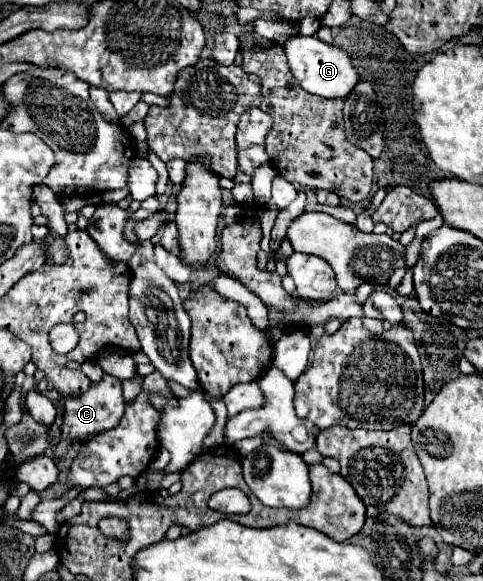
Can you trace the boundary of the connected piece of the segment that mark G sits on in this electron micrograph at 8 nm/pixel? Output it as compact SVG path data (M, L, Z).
M292 37L290 41L286 41L284 45L290 69L294 73L294 77L300 81L300 85L314 95L320 95L324 99L346 99L348 93L352 93L352 89L356 87L356 83L360 81L352 59L334 45L322 43L318 37Z

